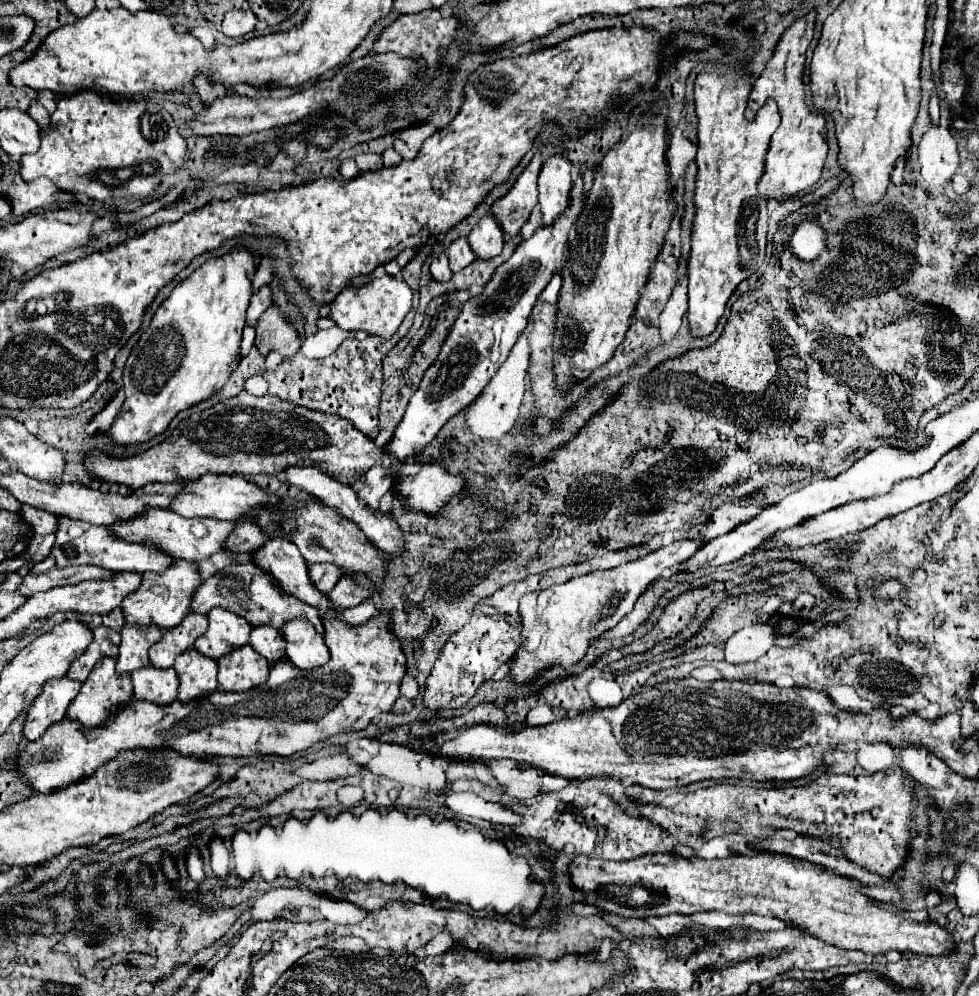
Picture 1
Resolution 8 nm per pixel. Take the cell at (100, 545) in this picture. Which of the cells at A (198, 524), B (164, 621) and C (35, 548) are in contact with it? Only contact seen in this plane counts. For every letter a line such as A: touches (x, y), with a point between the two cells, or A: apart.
A: touches (139, 542)
B: touches (160, 571)
C: touches (53, 543)

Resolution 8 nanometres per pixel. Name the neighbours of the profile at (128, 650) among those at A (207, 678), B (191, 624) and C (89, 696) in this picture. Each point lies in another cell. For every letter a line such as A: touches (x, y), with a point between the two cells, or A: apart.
A: apart
B: touches (151, 645)
C: touches (117, 671)

